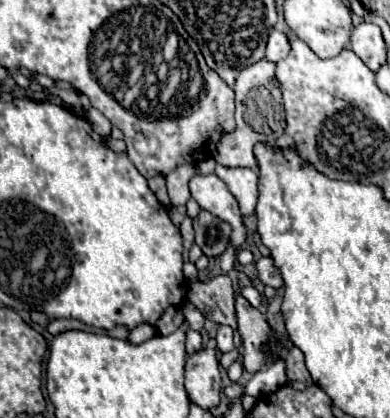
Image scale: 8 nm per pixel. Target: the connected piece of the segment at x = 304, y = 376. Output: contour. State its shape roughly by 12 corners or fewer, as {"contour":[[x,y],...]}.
{"contour":[[293,347],[285,359],[287,379],[309,383],[303,351]]}

